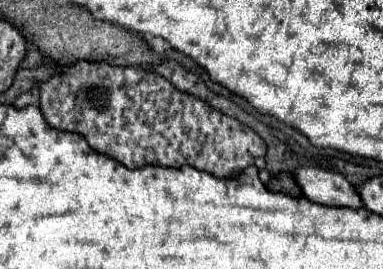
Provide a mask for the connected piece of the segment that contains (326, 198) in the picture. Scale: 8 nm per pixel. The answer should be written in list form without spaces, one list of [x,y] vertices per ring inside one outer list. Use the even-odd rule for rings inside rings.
[[[301,167],[295,171],[295,177],[305,197],[311,199],[313,203],[327,207],[349,207],[349,209],[363,207],[357,189],[339,173],[315,167]]]

